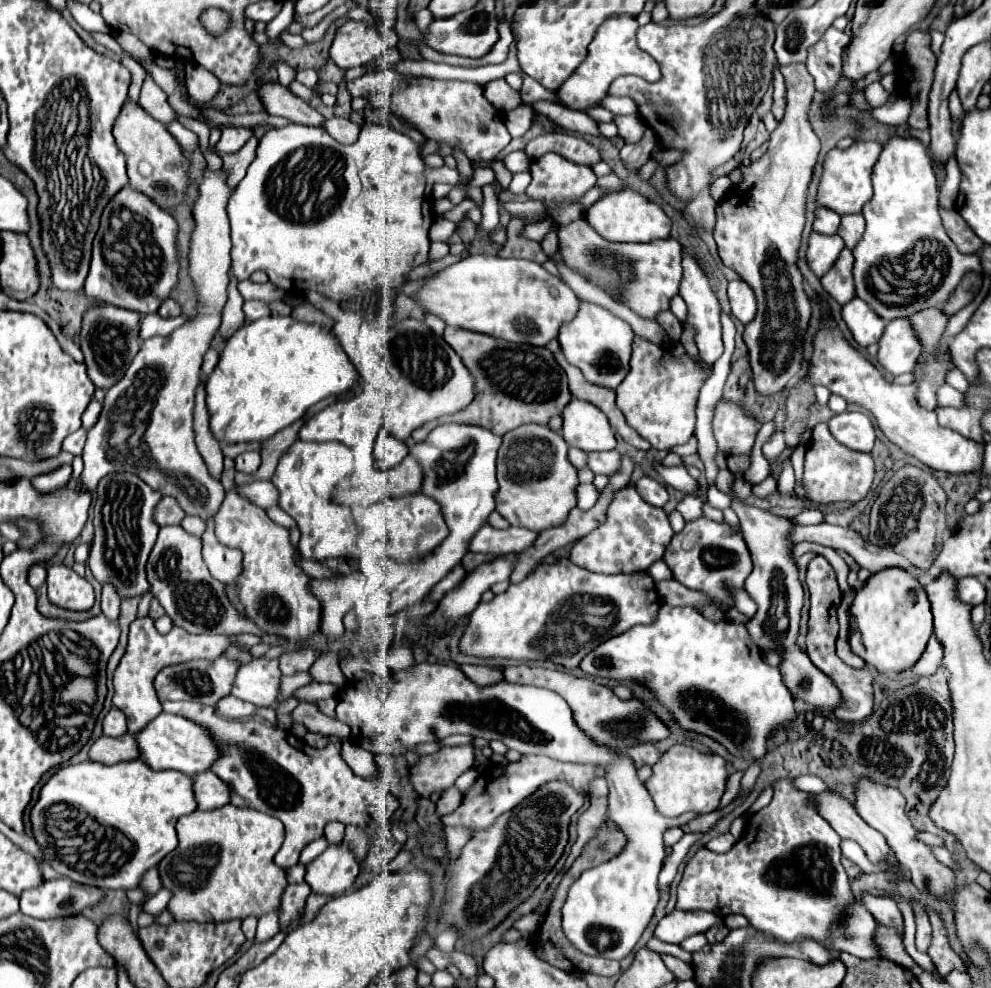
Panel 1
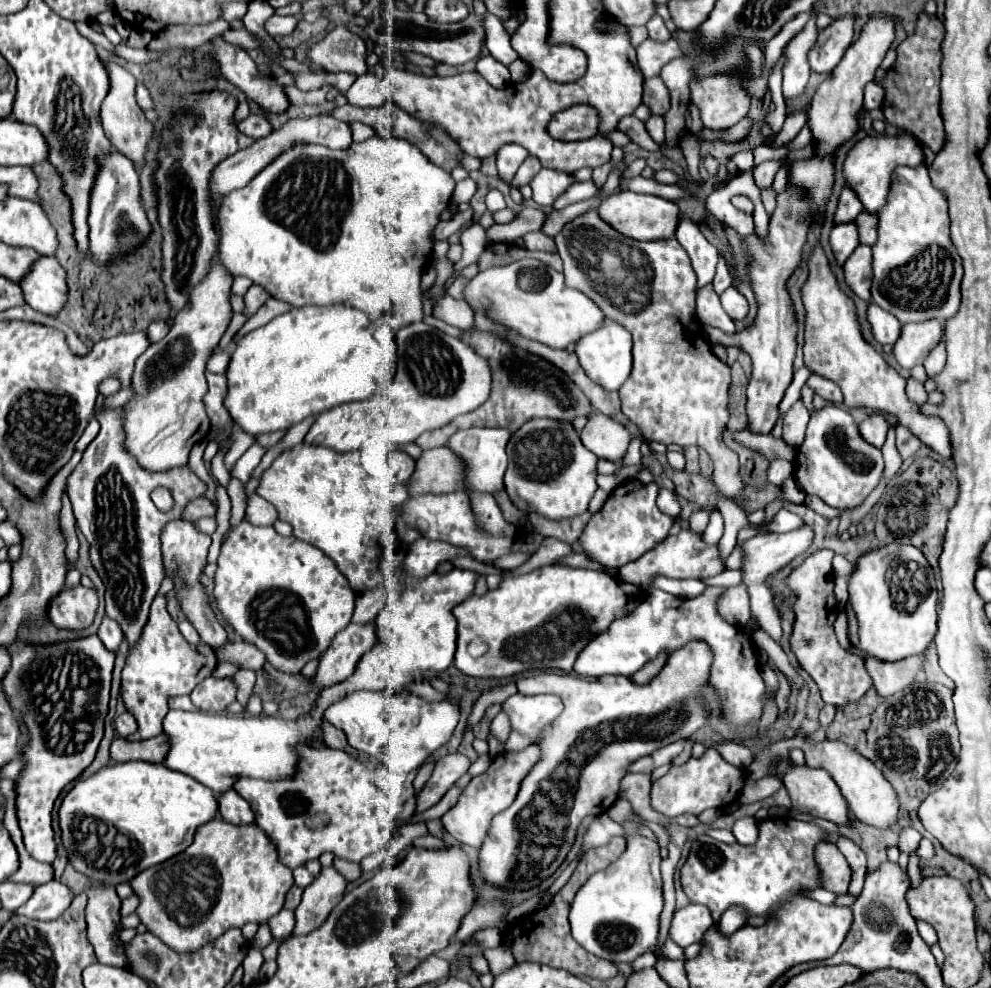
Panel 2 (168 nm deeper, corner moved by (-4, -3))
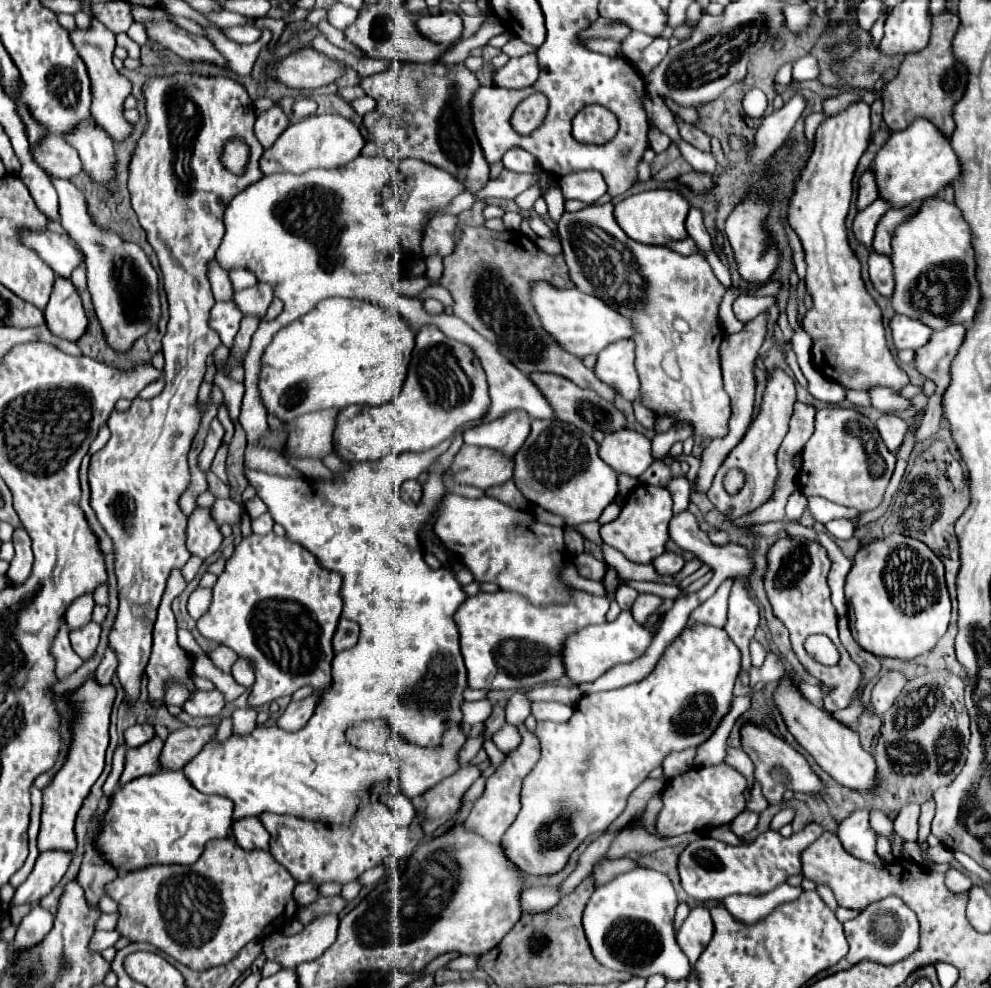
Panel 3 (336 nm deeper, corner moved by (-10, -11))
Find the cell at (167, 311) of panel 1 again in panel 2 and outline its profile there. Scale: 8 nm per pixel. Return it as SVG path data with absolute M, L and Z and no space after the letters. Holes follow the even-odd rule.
M152 322L152 326L148 328L146 336L148 336L148 340L154 344L154 342L158 342L168 330L170 330L170 328L166 328L166 322Z

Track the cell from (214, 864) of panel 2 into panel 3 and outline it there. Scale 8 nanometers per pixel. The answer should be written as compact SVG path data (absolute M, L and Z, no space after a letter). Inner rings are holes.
M228 836L210 840L194 866L150 866L146 870L118 876L110 882L108 896L120 906L118 930L122 936L132 942L150 942L192 970L208 970L230 962L246 942L280 932L284 924L294 920L298 908L292 896L294 886L296 880L272 858L270 852L244 850L232 836Z

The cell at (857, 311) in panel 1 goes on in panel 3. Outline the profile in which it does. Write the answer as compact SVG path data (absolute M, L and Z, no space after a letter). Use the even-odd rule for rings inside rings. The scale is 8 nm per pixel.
M900 314L892 316L890 332L892 332L896 350L902 350L902 348L916 350L916 348L924 346L932 334L932 330L928 326L922 326L922 322L914 322L912 318L906 318Z

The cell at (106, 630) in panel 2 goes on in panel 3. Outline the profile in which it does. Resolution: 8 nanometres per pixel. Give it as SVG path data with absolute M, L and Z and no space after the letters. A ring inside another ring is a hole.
M108 646L106 648L106 654L104 654L102 662L100 662L100 666L96 668L96 680L100 684L108 684L112 680L114 672L116 672L116 668L118 668L118 658L116 658L112 646Z

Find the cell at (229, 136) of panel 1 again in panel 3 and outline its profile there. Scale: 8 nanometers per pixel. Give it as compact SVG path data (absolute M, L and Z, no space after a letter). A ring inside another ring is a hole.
M274 106L274 108L258 114L256 124L254 124L254 134L264 148L270 148L276 142L276 138L288 128L288 124L290 124L290 120L282 112L282 108Z

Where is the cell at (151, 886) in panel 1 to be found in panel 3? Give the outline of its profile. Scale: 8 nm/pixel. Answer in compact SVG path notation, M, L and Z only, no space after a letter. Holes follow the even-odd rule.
M114 912L114 914L102 914L100 918L98 918L98 922L96 922L96 930L114 930L116 928L116 924L118 924L118 912Z

